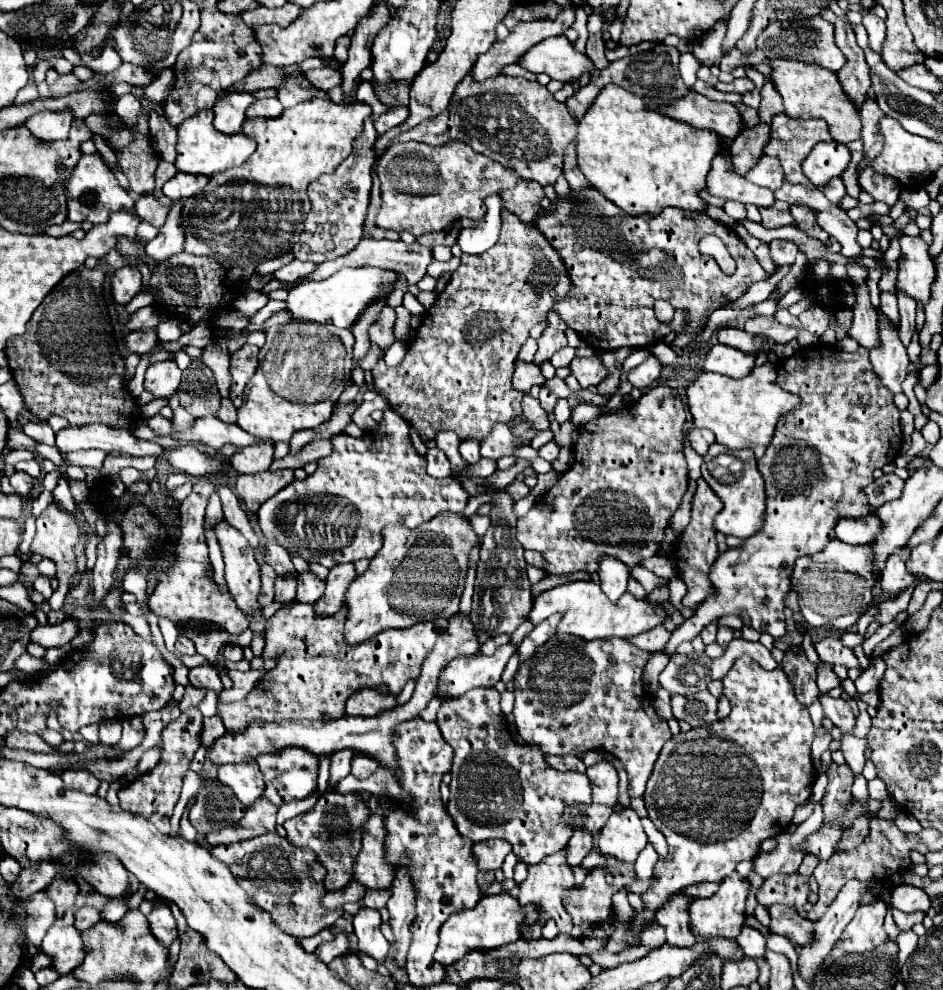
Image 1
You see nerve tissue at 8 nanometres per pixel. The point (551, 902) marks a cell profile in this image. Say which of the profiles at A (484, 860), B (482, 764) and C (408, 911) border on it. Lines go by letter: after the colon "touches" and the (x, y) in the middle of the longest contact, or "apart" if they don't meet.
A: apart
B: touches (546, 856)
C: apart

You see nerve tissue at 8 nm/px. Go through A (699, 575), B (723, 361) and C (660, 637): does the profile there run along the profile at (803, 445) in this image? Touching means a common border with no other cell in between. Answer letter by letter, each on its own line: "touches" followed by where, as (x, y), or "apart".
A: touches (711, 582)
B: apart
C: touches (667, 642)

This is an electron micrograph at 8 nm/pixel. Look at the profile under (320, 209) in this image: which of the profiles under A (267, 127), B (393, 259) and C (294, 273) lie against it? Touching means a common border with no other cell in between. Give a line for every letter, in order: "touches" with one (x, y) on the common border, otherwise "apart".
A: touches (345, 158)
B: touches (342, 253)
C: touches (305, 261)

